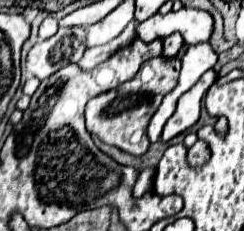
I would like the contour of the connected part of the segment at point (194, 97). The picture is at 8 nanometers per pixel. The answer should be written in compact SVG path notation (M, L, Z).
M213 68L207 70L207 72L201 76L201 80L179 98L176 110L173 116L167 120L165 128L167 128L167 124L177 122L177 126L173 126L171 132L177 130L177 132L181 134L181 132L185 132L187 128L191 128L193 124L197 124L199 112L201 112L201 100L205 98L207 90L215 84L217 78L219 78L219 74L217 74Z

